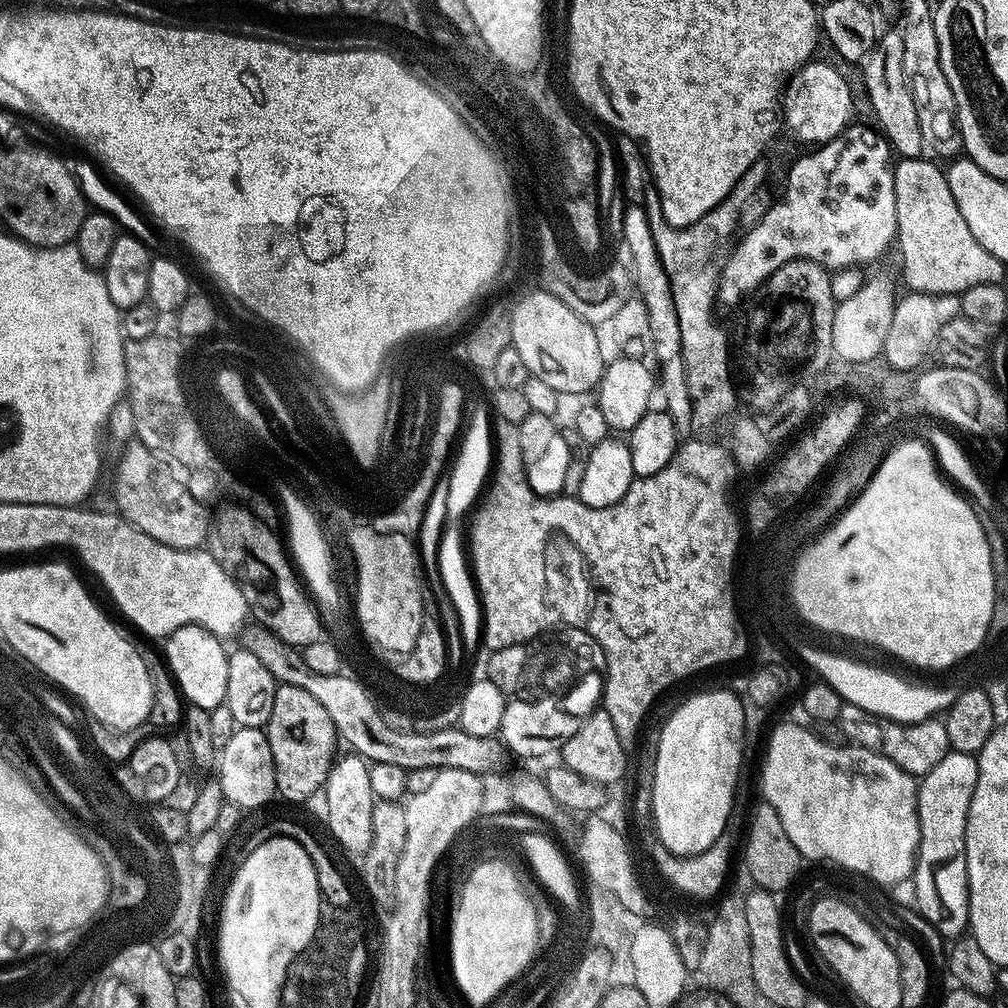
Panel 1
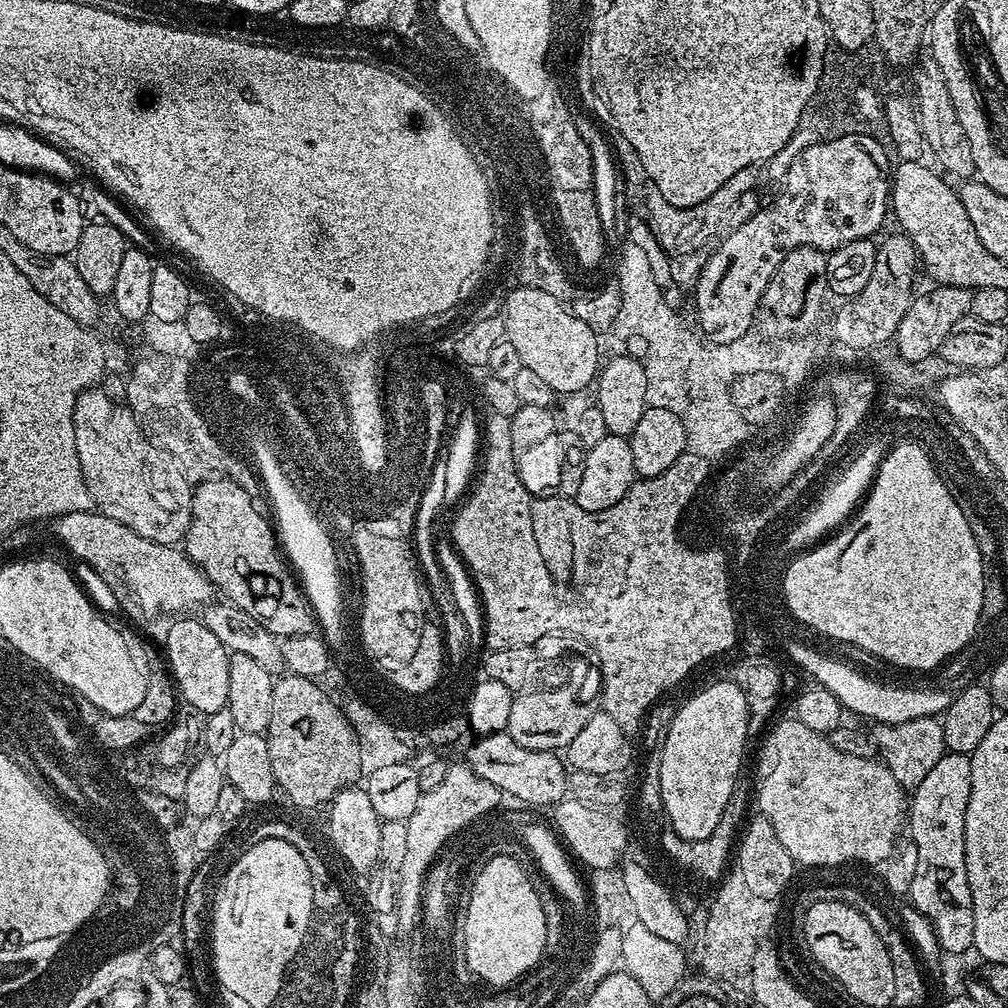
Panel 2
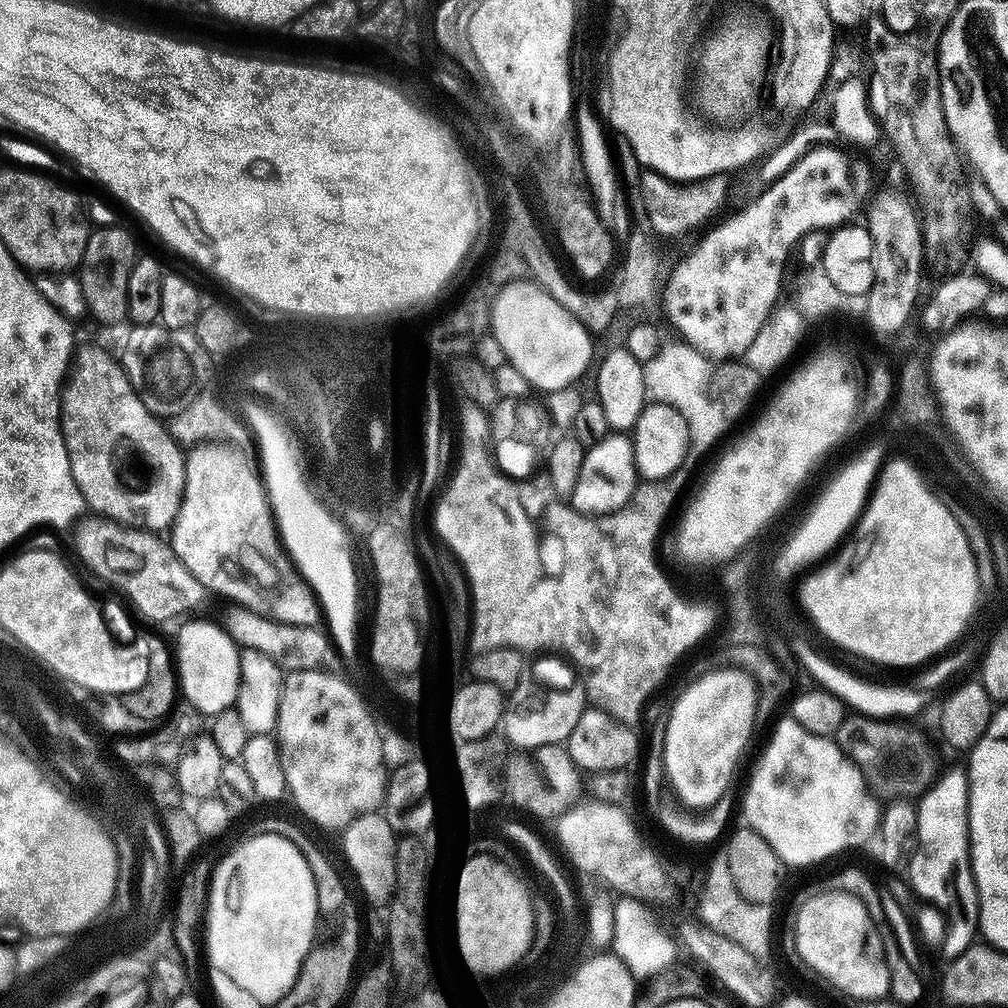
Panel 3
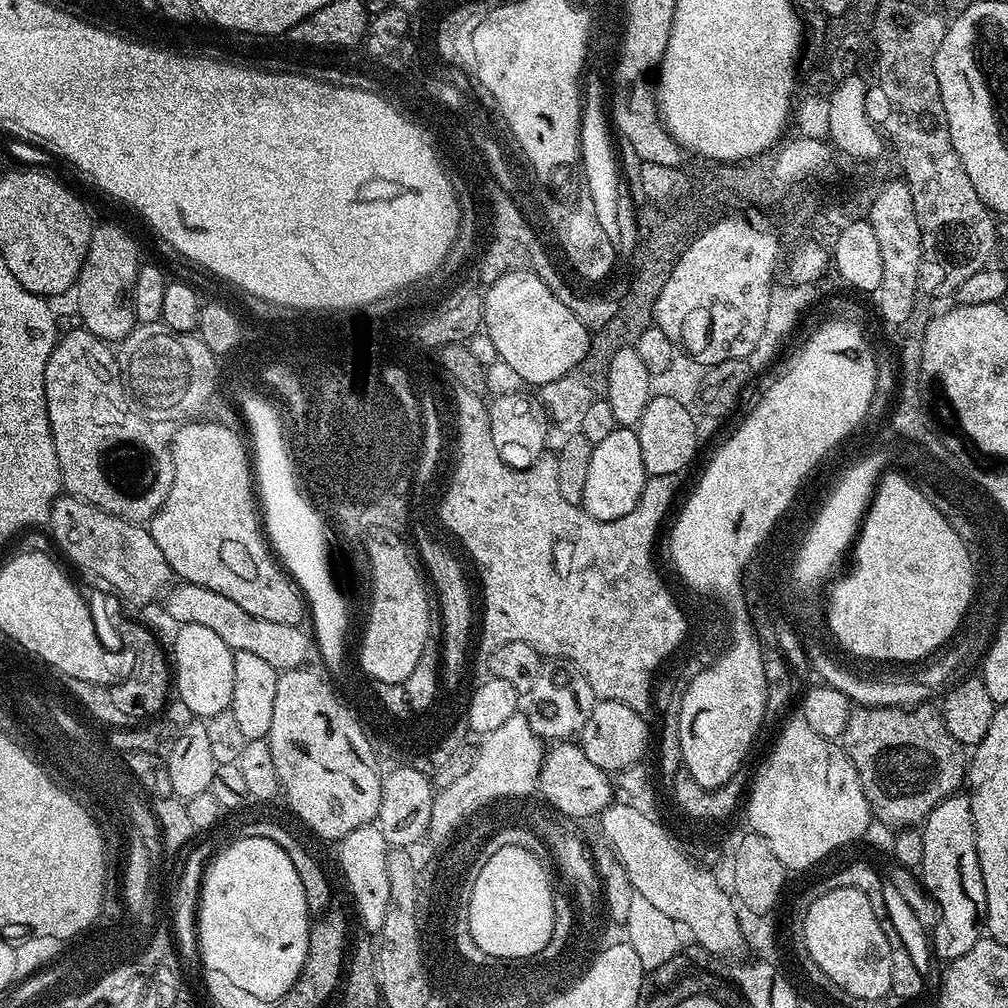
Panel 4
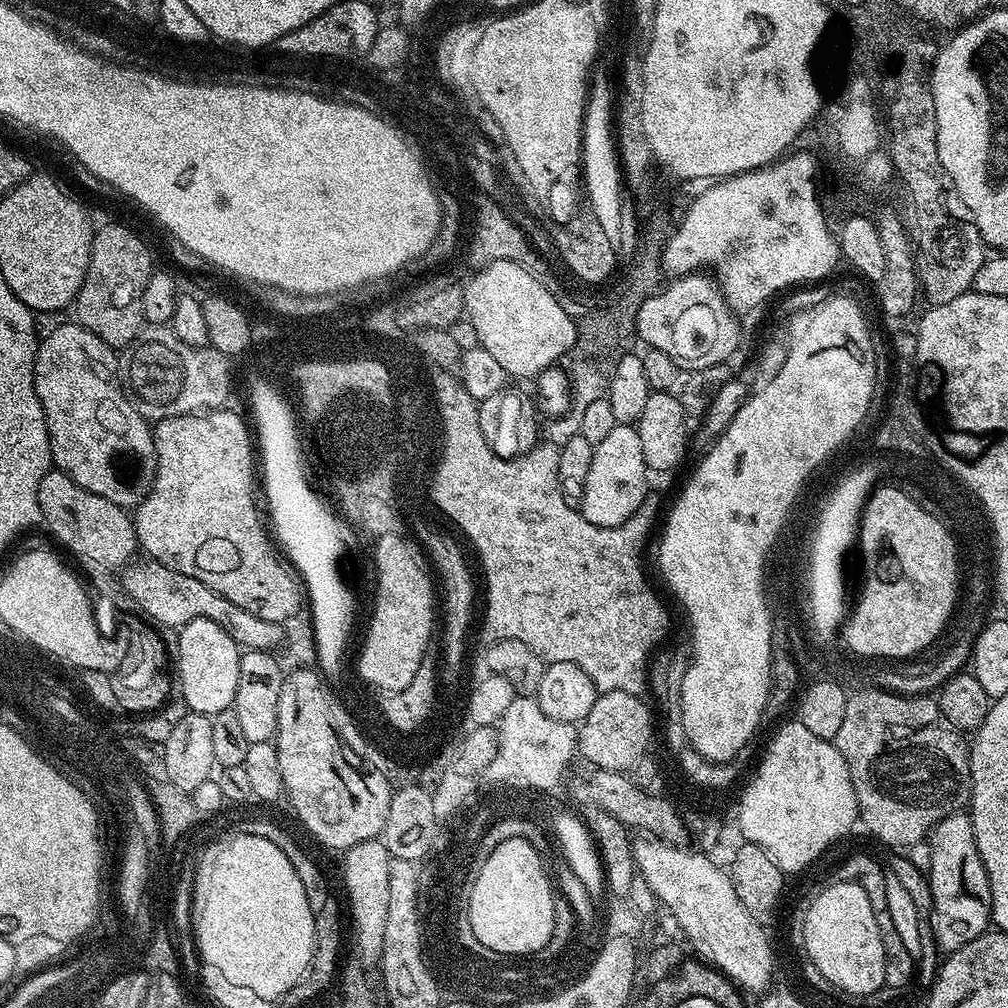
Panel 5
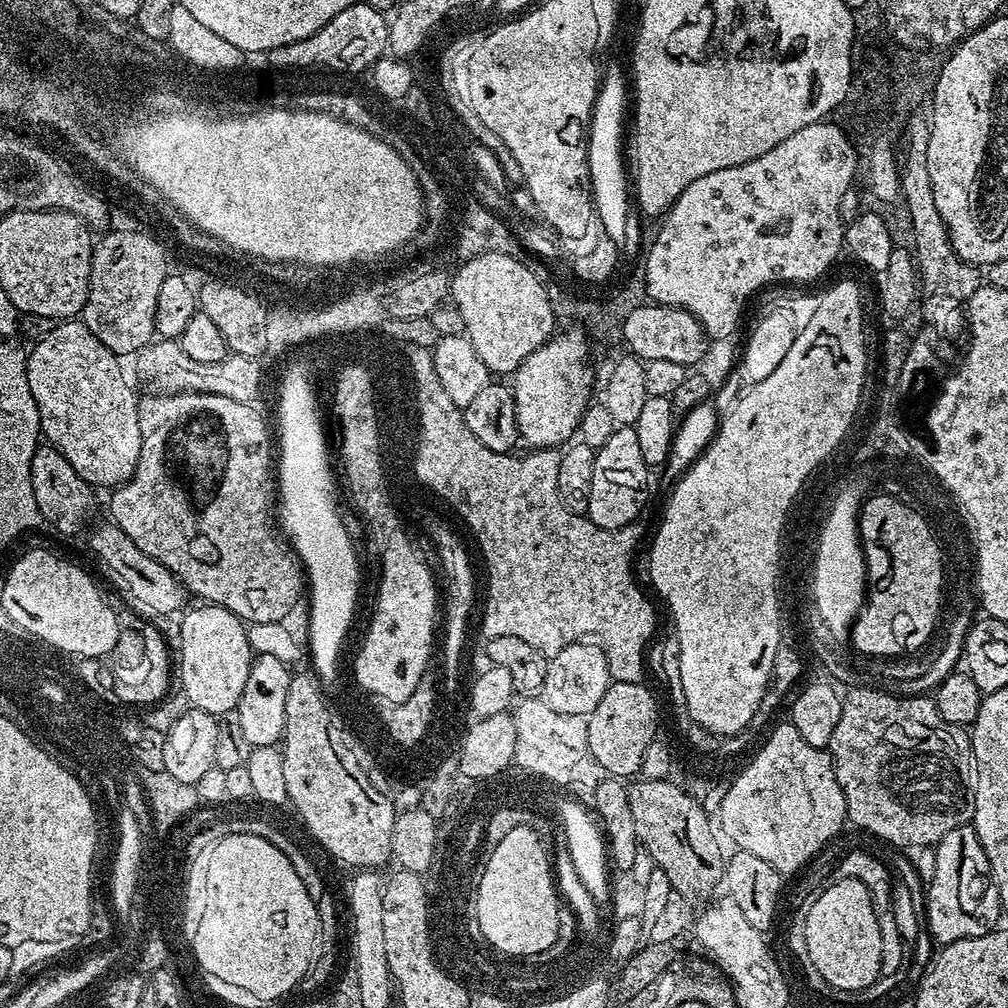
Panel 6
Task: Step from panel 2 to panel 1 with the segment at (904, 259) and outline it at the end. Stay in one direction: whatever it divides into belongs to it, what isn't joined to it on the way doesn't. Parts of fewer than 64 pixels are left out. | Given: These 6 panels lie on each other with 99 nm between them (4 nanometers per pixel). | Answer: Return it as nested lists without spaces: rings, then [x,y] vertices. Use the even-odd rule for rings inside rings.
[[[888,274],[870,276],[858,292],[837,303],[832,320],[831,351],[854,362],[877,357],[884,349],[897,303],[895,280]]]

